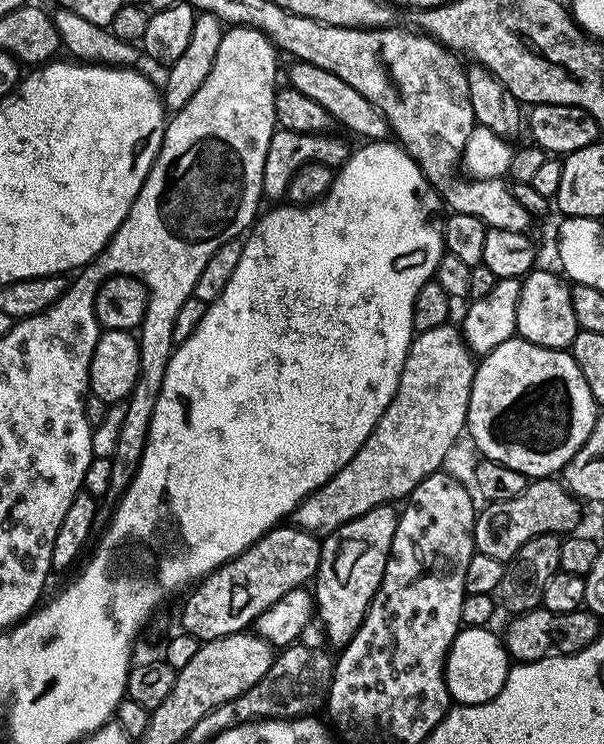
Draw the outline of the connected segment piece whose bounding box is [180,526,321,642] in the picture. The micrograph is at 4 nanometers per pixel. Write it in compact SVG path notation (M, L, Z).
M299 526L284 527L271 528L261 540L253 542L242 555L236 556L231 562L211 572L187 593L188 601L185 602L184 613L180 616L181 622L184 623L183 631L187 635L195 636L203 642L251 629L271 604L283 598L287 592L307 585L315 577L316 567L320 565L321 541L313 533Z

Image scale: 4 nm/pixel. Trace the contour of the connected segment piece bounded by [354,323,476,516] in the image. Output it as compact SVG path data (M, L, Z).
M446 323L437 328L421 332L413 339L412 345L408 348L408 357L404 363L404 369L400 375L400 388L396 391L396 397L388 403L388 408L381 414L376 428L368 435L362 447L354 454L354 459L356 459L356 496L360 496L360 500L356 500L356 513L359 516L360 508L365 508L368 511L368 504L372 504L372 500L376 500L379 504L384 504L384 492L388 492L388 496L393 502L396 502L396 492L402 493L405 498L411 496L416 487L432 473L432 464L443 465L447 461L446 458L448 451L452 448L452 443L459 438L460 432L462 436L462 433L465 431L468 419L468 399L472 393L472 376L476 373L476 364L474 363L473 353L462 339L461 329L452 327L451 323Z

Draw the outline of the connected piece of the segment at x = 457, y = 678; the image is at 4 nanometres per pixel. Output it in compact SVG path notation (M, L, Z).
M461 627L460 633L454 638L451 648L448 650L448 658L444 662L444 681L448 687L449 697L456 704L485 704L490 702L502 689L508 677L510 657L508 649L505 648L503 639L492 633L491 627L482 628Z

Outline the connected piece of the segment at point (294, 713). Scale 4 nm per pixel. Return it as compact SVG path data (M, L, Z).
M304 642L288 645L273 659L270 670L257 684L235 701L234 709L241 721L260 722L263 716L289 716L295 718L315 713L316 707L325 703L328 685L332 683L333 657L319 652L316 648L307 648Z

